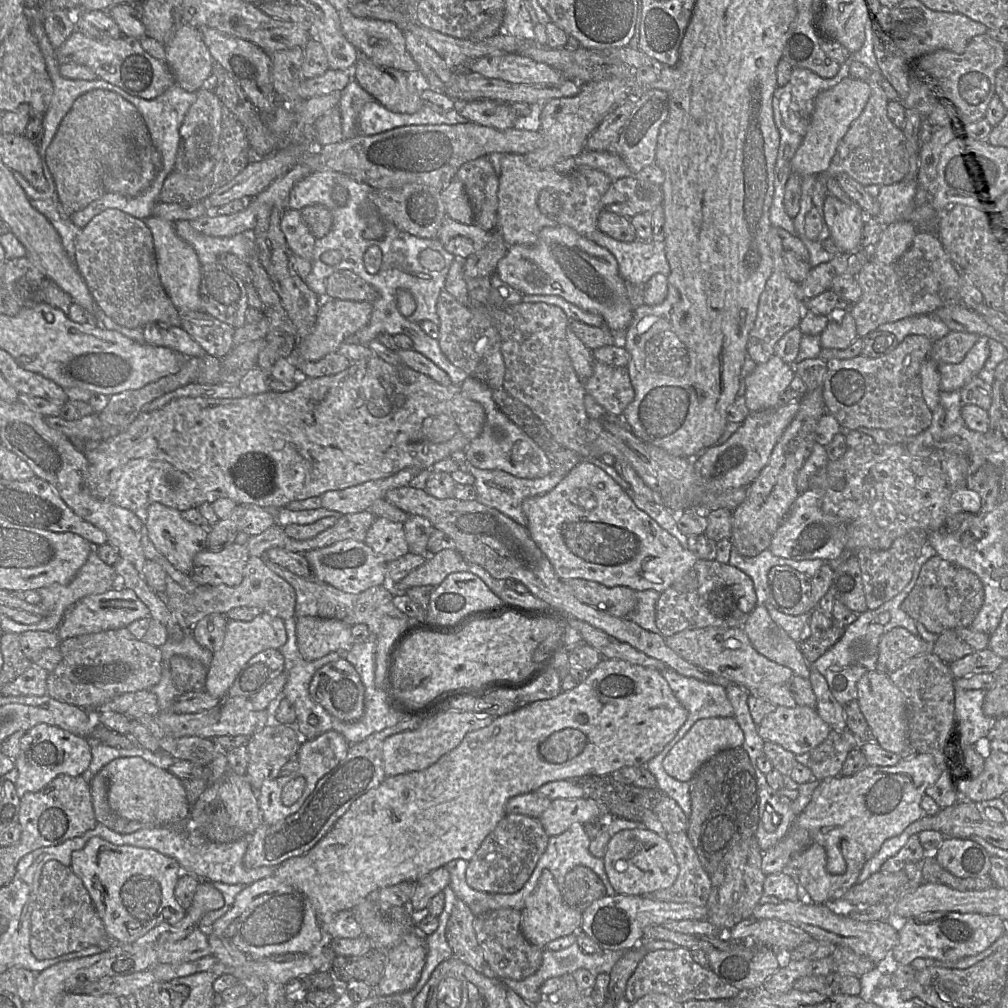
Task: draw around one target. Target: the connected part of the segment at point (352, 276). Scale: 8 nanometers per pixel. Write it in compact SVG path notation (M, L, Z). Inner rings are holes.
M338 270L326 281L326 298L374 302L379 297L377 289L351 270Z

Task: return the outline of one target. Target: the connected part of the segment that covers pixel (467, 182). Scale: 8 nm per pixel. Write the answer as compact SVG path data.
M487 156L464 163L457 177L474 210L474 223L483 230L493 231L497 224L499 175Z

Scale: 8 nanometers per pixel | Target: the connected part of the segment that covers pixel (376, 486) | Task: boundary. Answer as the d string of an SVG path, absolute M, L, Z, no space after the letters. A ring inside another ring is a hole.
M407 467L387 478L367 481L341 490L327 491L320 496L322 507L342 515L369 510L373 502L385 498L389 490L408 486L421 470L423 469Z

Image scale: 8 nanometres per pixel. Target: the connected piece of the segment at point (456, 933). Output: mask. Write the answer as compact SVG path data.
M457 898L446 926L446 939L453 956L482 973L485 959L473 926L475 918L469 906Z

